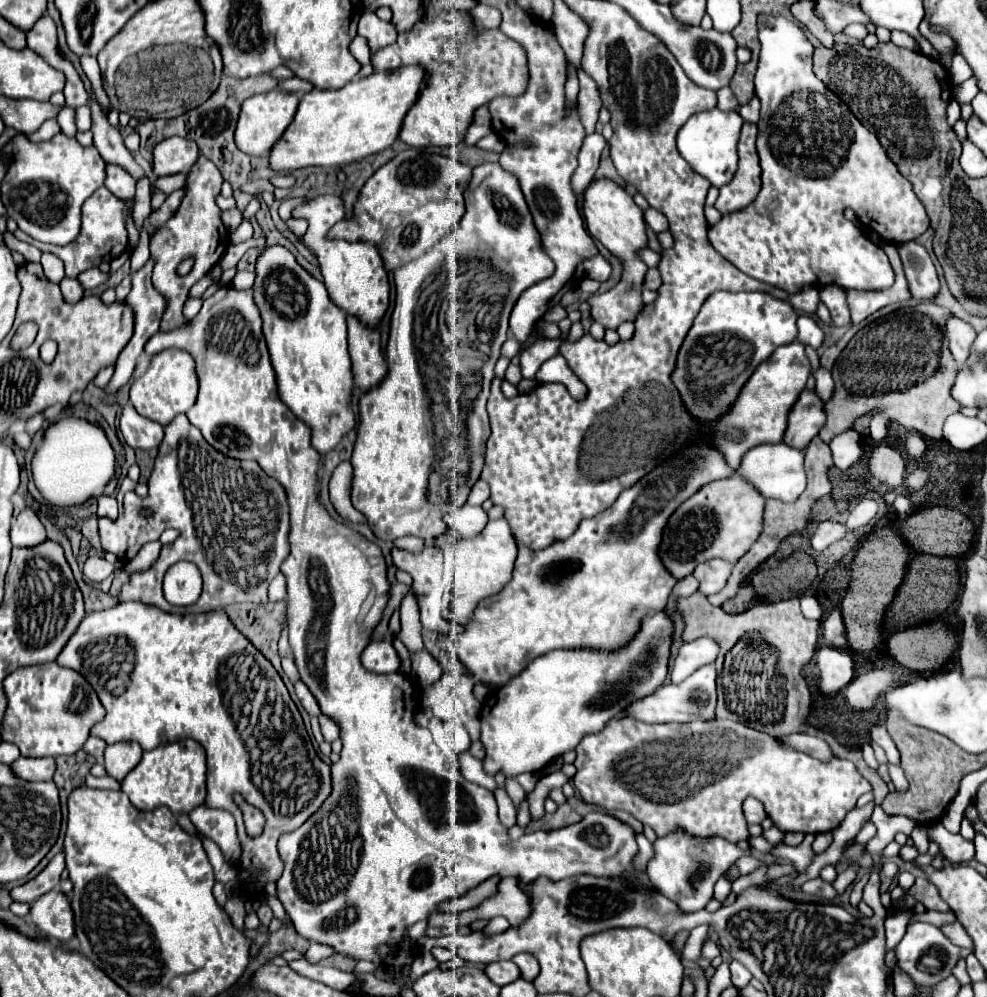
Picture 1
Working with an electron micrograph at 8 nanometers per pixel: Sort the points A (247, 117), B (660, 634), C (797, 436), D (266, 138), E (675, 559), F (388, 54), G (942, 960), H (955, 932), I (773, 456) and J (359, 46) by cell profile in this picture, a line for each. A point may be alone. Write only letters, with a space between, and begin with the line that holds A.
A D
B
C
E
F
G
H
I
J

